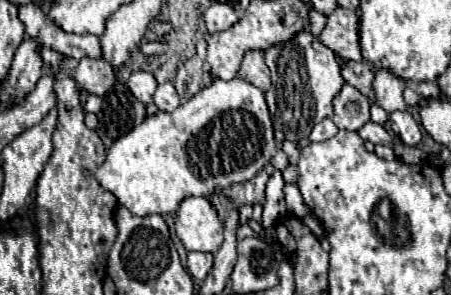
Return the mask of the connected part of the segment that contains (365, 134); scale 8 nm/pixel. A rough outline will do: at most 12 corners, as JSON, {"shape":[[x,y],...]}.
{"shape":[[373,121],[357,131],[365,141],[389,145],[391,137]]}

